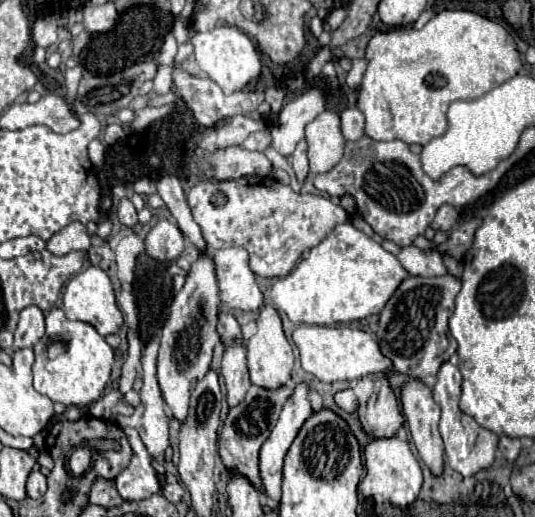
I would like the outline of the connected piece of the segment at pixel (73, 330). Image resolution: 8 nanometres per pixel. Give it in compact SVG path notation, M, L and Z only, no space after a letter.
M61 308L45 314L45 334L33 346L33 386L39 394L65 406L89 406L97 402L109 382L113 368L113 350L105 338L87 322L67 320Z

